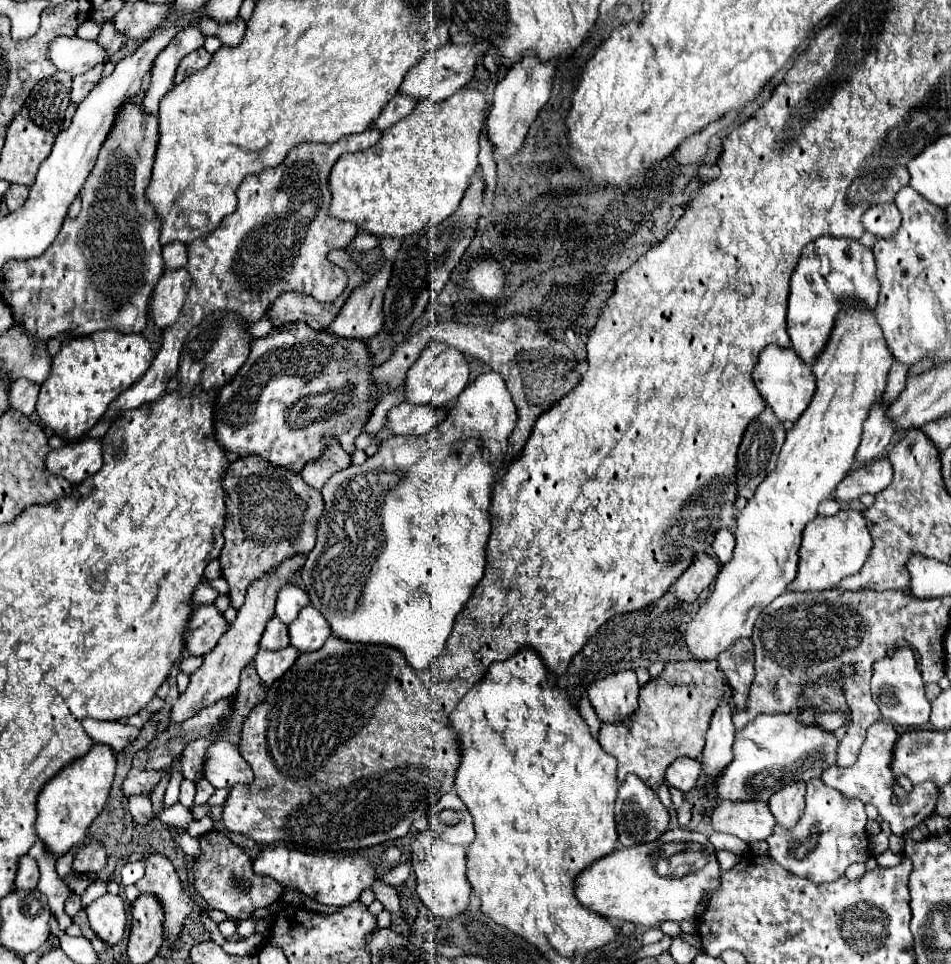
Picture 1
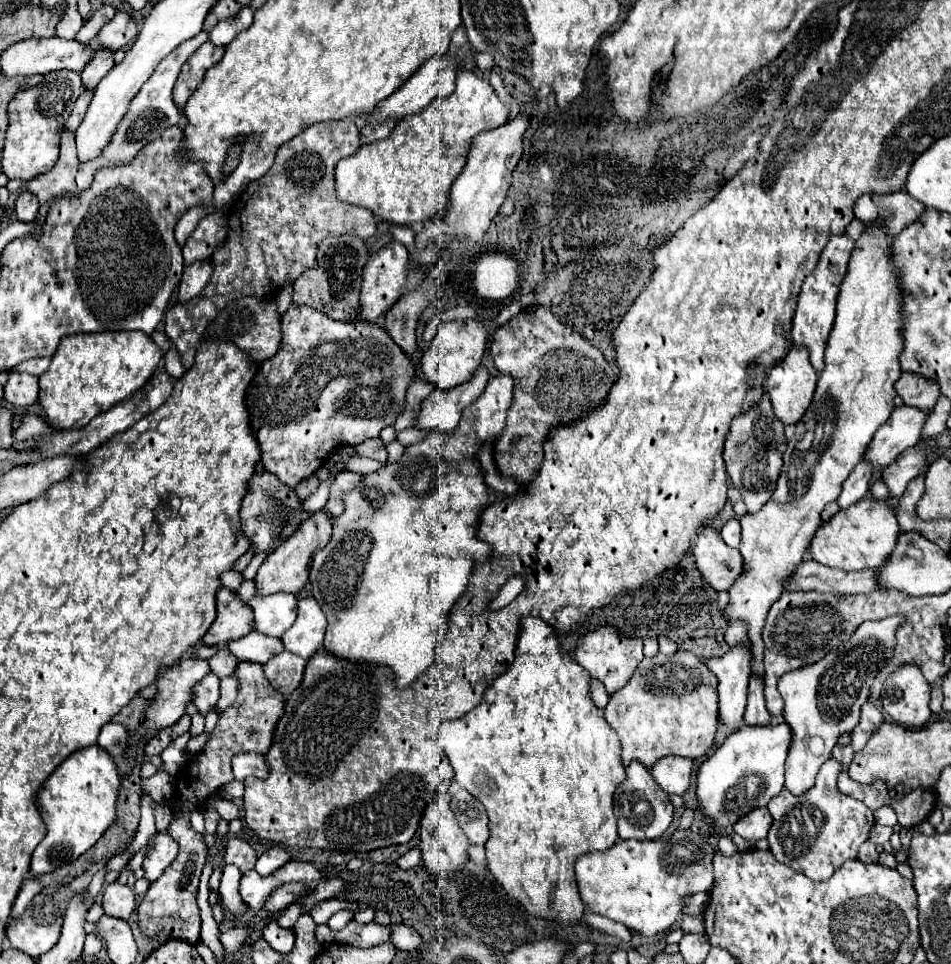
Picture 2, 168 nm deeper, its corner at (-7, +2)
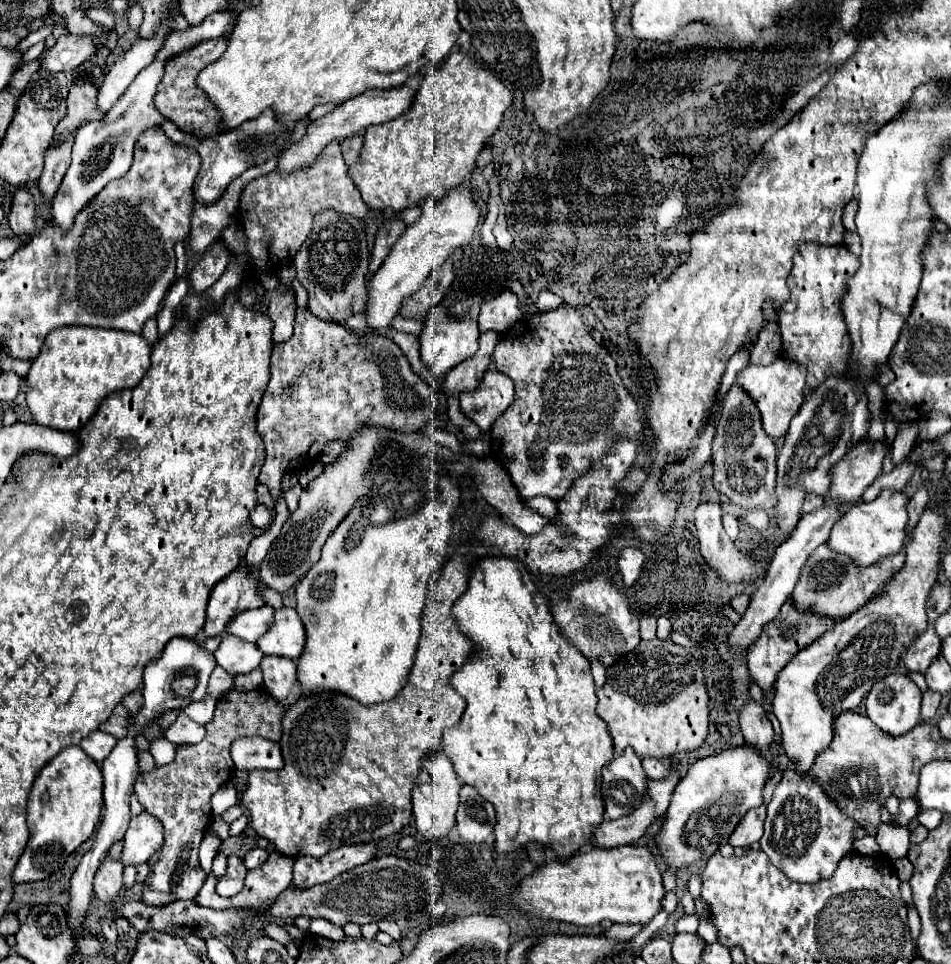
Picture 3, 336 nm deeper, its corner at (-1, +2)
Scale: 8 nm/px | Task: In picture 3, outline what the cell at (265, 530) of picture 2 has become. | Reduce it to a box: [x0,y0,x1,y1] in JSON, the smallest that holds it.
[252,505,272,529]

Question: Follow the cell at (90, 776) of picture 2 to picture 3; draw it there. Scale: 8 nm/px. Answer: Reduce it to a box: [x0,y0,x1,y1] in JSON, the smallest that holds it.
[12,747,102,885]

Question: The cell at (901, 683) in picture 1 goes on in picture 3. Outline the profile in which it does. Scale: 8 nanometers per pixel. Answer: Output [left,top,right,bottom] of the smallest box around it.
[864,673,922,737]

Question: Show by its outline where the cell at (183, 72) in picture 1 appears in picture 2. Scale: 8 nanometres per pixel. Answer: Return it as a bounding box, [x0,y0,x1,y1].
[174,41,224,109]

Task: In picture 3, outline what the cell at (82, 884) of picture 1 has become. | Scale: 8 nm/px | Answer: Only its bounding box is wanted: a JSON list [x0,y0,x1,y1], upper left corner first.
[122,811,164,865]

